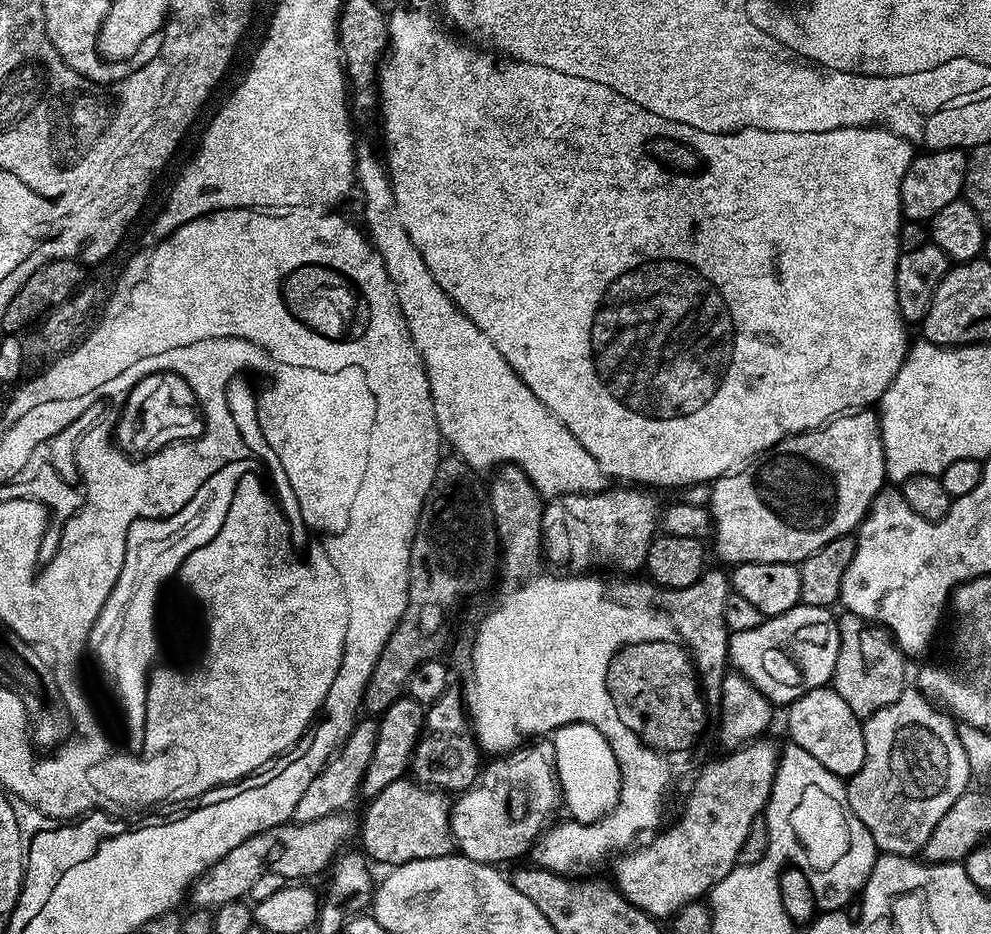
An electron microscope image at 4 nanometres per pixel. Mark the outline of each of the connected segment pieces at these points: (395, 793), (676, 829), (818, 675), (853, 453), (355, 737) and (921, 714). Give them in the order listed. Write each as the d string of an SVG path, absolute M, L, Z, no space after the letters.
M401 778L391 782L377 796L371 797L367 803L368 809L364 812L364 825L361 823L358 828L358 840L364 843L362 848L369 861L377 860L380 864L388 864L384 866L395 866L415 860L446 856L453 851L450 800L443 791L418 784L412 778Z
M761 738L729 751L713 764L704 764L695 773L696 781L688 792L688 801L685 802L680 817L668 829L665 827L656 834L661 836L654 837L649 844L644 844L641 848L633 847L619 857L621 860L616 864L614 884L620 895L653 918L671 918L687 904L707 897L711 889L722 882L738 864L742 842L746 842L750 826L755 820L761 819L764 809L768 807L777 759L777 745L772 745L768 738Z
M799 603L786 614L767 617L753 629L733 632L728 638L727 663L762 690L773 705L793 704L802 694L831 681L840 645L837 617L832 614L829 609Z
M872 410L849 412L827 424L782 442L756 457L741 472L731 472L711 481L712 497L706 500L711 511L716 552L728 566L746 562L786 562L799 565L826 542L859 529L872 499L885 487L884 447L880 437L880 417Z
M372 718L361 719L353 727L344 743L336 749L334 755L324 765L323 770L310 782L310 786L306 786L302 798L298 798L298 806L294 806L292 815L295 823L312 822L314 819L326 818L327 815L334 815L348 808L347 804L358 796L363 774L367 772L370 758L374 754L376 729L377 721Z
M905 687L904 693L899 696L894 702L890 702L890 706L882 706L882 710L878 710L874 715L867 717L863 721L864 726L864 745L866 746L866 754L862 766L855 774L847 781L847 789L849 796L850 809L854 810L854 814L858 816L862 825L866 826L867 830L874 842L877 849L881 853L887 854L892 858L912 858L917 855L926 846L927 839L933 833L934 828L938 822L945 817L946 812L950 810L950 806L958 801L959 796L968 791L970 783L973 779L973 774L970 770L970 762L966 762L966 750L962 750L962 742L956 733L956 724L953 717L949 716L947 712L939 709L936 705L930 703L926 697L919 692L915 687Z

